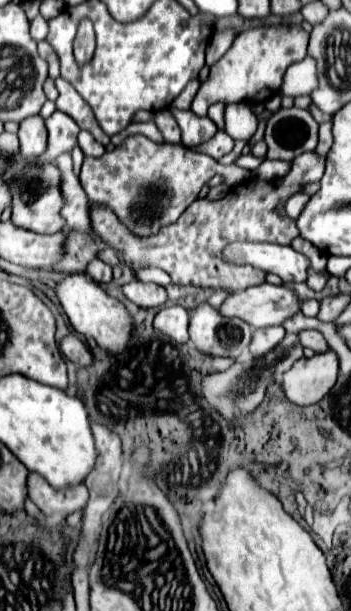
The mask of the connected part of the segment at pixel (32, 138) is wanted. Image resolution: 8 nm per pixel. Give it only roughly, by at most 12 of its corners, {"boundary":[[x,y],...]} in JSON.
{"boundary":[[41,116],[19,126],[21,154],[37,158],[47,148]]}

